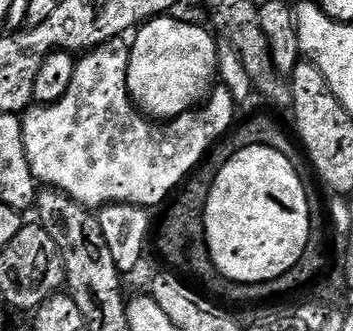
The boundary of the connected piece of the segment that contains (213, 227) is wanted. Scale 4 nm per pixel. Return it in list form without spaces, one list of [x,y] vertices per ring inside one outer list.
[[[251,146],[234,154],[219,170],[205,207],[205,243],[220,275],[237,284],[265,284],[287,274],[303,258],[311,242],[314,217],[309,216],[309,196],[300,171],[279,150]]]

